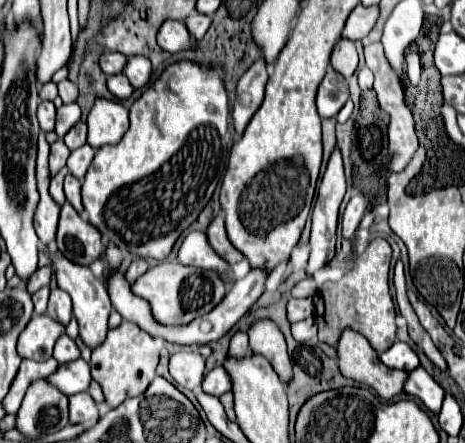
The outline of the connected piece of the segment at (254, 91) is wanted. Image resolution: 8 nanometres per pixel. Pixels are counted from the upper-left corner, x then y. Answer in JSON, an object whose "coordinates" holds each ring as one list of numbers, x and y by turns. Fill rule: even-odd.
{"coordinates":[[261,56,257,62,253,62,253,66,237,82,237,98,235,98,233,114,231,114,237,136,243,134,249,120,259,110,259,106,263,102,263,96,265,96,267,80,269,80,267,62]]}

